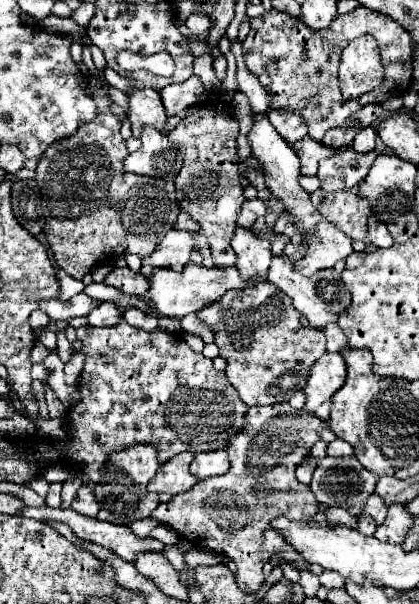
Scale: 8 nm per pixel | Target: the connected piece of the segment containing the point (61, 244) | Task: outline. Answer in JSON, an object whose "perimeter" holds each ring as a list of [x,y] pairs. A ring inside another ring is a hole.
{"perimeter":[[[100,83],[100,91],[92,97],[98,105],[96,119],[78,127],[74,135],[52,143],[48,151],[44,151],[36,167],[36,183],[42,193],[46,215],[42,235],[46,239],[46,245],[52,249],[56,265],[74,279],[82,279],[86,273],[90,273],[90,269],[100,259],[105,262],[118,255],[150,255],[158,245],[158,239],[162,239],[162,235],[172,229],[180,213],[172,181],[166,183],[162,179],[142,179],[140,175],[130,175],[122,171],[122,159],[128,155],[128,149],[126,141],[120,135],[120,121],[112,115],[108,107],[110,101],[106,95],[106,85]]]}

